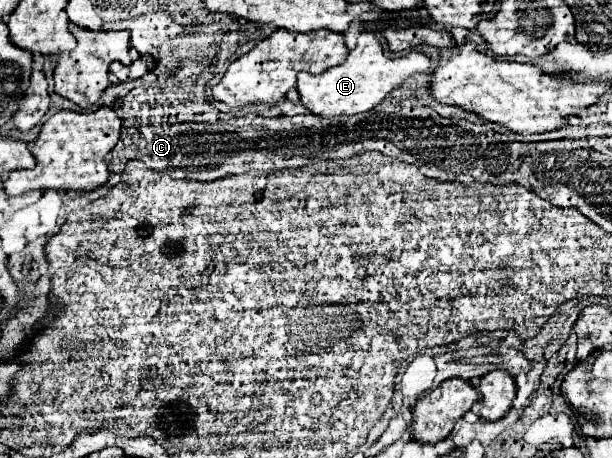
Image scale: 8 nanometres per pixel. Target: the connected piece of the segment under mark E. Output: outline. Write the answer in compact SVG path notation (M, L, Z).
M364 30L358 36L358 46L350 52L350 56L346 58L344 64L334 66L318 76L310 76L308 72L300 72L298 74L298 94L302 104L318 116L324 118L334 118L340 114L360 114L366 112L370 108L374 108L376 104L380 104L394 88L400 88L410 76L414 74L424 74L430 70L432 60L422 54L422 52L408 52L406 56L400 56L396 60L386 58L384 52L384 44L378 38L376 30Z

